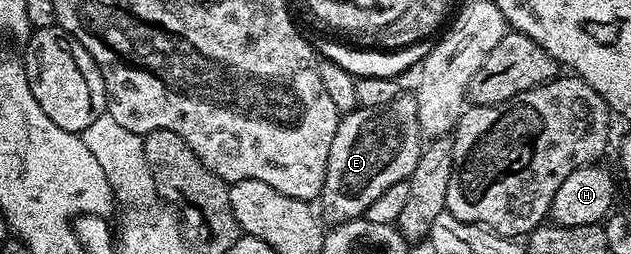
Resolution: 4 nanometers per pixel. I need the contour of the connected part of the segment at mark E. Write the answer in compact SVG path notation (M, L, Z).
M398 94L396 99L382 107L357 107L340 116L335 129L335 141L331 141L331 153L327 157L327 173L319 196L319 215L326 224L346 223L349 219L364 216L371 201L387 193L391 185L404 183L421 156L423 136L417 120L417 100L412 94Z

